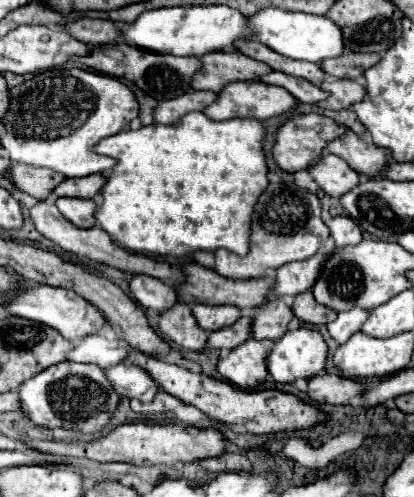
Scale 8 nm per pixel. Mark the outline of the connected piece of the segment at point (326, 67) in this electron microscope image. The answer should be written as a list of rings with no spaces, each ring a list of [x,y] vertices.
[[[342,53],[340,57],[330,57],[320,63],[320,69],[326,75],[340,79],[360,79],[364,71],[380,61],[380,55],[358,55],[358,53]]]

